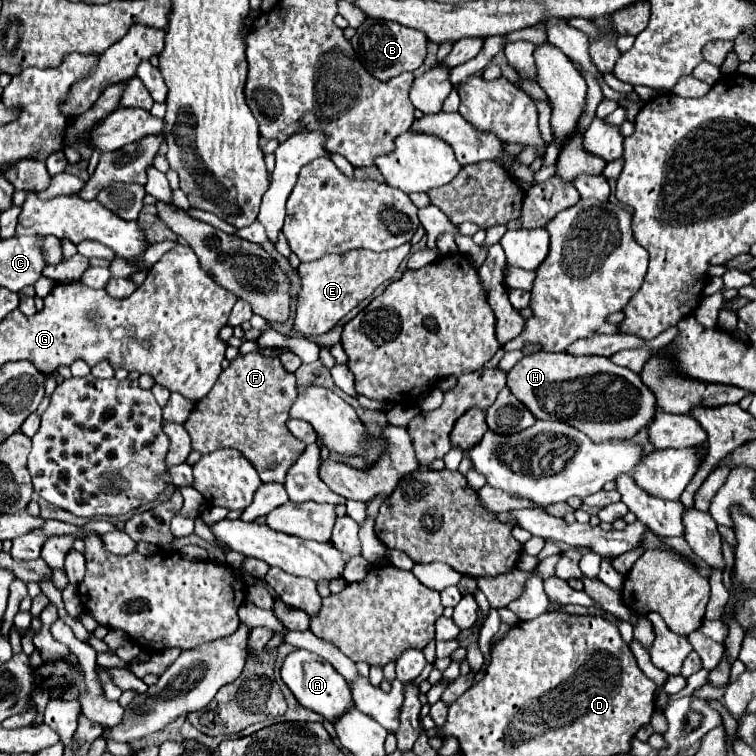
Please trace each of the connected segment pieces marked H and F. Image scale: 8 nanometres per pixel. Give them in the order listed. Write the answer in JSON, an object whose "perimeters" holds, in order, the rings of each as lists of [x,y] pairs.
{"perimeters":[[[[569,353],[525,355],[507,373],[509,391],[535,415],[535,419],[565,421],[593,441],[631,439],[655,419],[657,399],[641,377],[605,357],[573,357]]],[[[259,353],[237,355],[231,365],[219,375],[213,389],[197,401],[185,427],[193,439],[193,449],[199,453],[213,453],[215,449],[237,449],[247,461],[253,463],[263,483],[285,483],[285,475],[291,465],[305,451],[305,443],[297,441],[287,429],[289,409],[295,401],[293,389],[297,389],[295,375],[285,371],[275,357],[261,357]]]]}

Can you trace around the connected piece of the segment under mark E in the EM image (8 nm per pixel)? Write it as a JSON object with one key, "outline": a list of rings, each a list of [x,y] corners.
{"outline":[[[405,243],[397,249],[375,253],[375,251],[349,251],[341,255],[325,255],[311,263],[301,263],[297,267],[301,275],[301,289],[297,293],[297,309],[293,329],[303,337],[323,335],[333,329],[353,307],[357,307],[365,297],[369,297],[381,283],[389,281],[401,261],[411,251],[411,245]]]}

